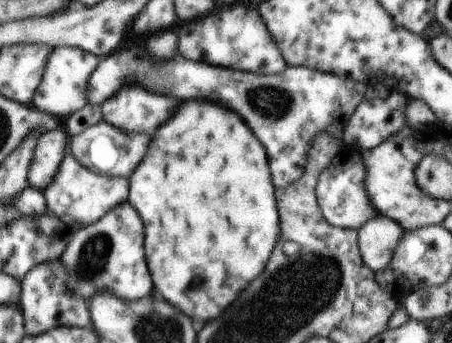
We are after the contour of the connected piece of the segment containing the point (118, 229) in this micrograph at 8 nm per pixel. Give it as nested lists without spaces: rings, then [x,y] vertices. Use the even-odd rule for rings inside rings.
[[[128,201],[113,208],[94,224],[85,226],[69,236],[69,241],[64,246],[60,262],[66,271],[66,289],[84,299],[85,303],[100,292],[111,292],[116,298],[130,302],[143,299],[151,293],[151,289],[153,289],[151,275],[147,271],[145,255],[143,255],[143,223]]]

